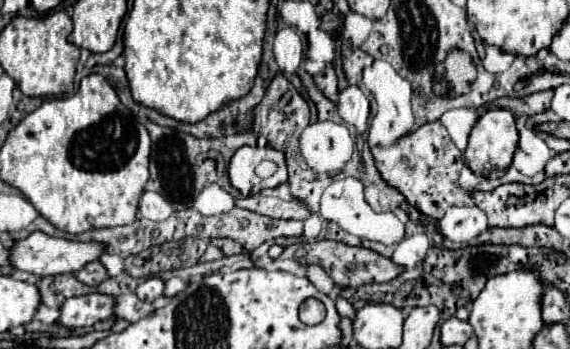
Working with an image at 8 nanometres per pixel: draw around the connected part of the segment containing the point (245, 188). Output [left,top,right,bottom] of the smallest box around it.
[227,147,287,195]

